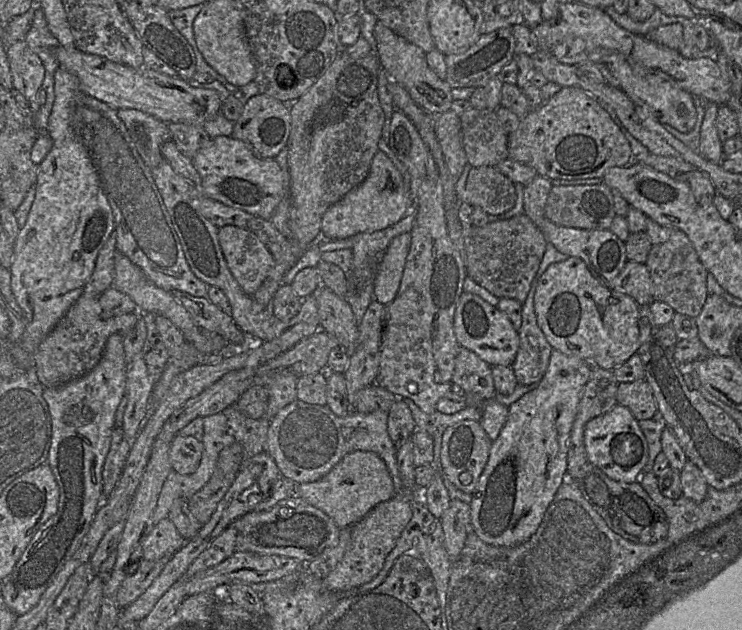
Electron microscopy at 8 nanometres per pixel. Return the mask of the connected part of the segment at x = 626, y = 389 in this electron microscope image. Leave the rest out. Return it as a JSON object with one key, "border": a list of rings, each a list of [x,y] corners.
{"border":[[[644,380],[619,383],[617,403],[627,407],[638,420],[647,420],[658,414],[657,403],[649,383]]]}

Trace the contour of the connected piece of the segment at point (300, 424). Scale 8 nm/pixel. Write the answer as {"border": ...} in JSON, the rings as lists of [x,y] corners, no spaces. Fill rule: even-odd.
{"border":[[[296,399],[282,408],[270,421],[265,451],[274,459],[281,477],[286,477],[298,485],[314,482],[325,476],[345,455],[361,450],[376,453],[386,464],[396,492],[402,490],[402,481],[397,467],[397,449],[387,431],[389,412],[349,413],[345,417],[335,415],[328,405],[309,404]]]}

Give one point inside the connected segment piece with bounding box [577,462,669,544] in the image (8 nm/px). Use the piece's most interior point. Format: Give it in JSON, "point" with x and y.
{"point":[627,509]}

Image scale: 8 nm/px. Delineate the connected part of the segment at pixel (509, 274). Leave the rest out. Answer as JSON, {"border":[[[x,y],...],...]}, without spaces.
{"border":[[[520,214],[507,220],[489,222],[483,227],[463,228],[463,240],[467,275],[496,297],[515,299],[523,304],[539,270],[548,243],[545,235],[530,218]]]}

